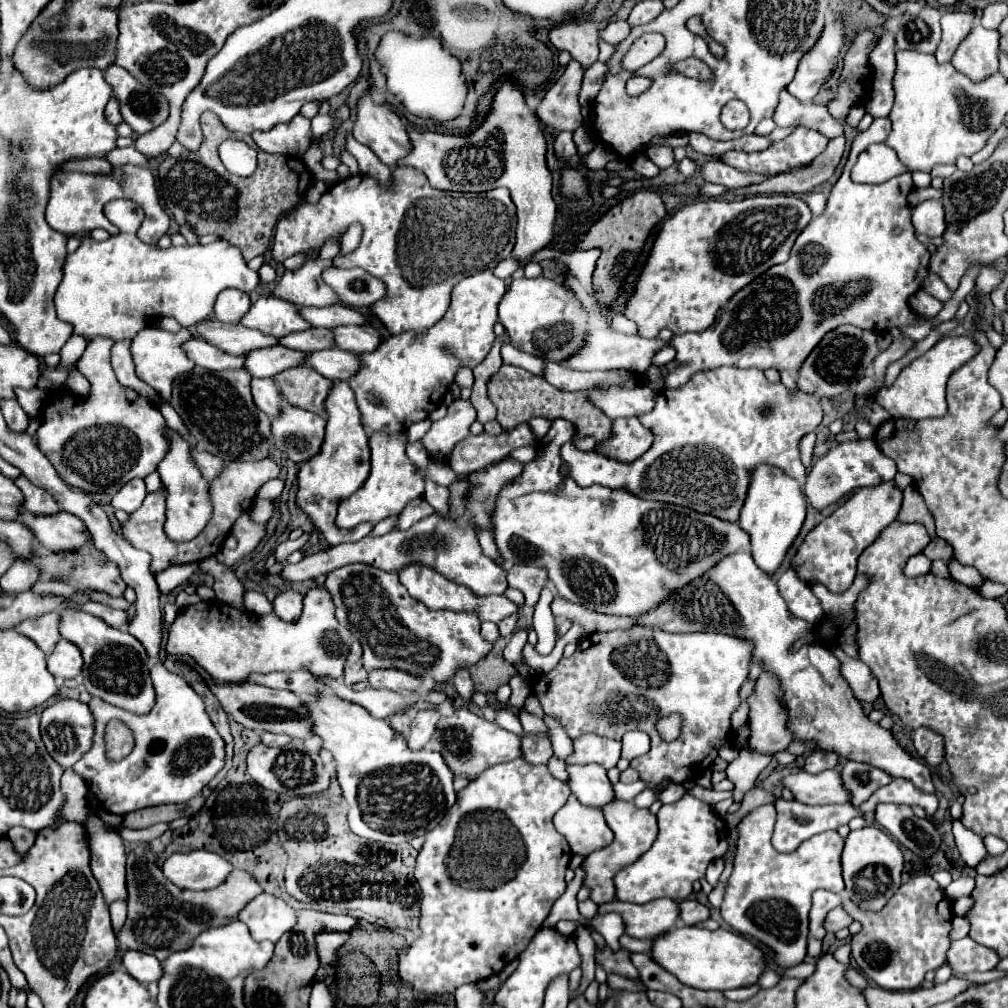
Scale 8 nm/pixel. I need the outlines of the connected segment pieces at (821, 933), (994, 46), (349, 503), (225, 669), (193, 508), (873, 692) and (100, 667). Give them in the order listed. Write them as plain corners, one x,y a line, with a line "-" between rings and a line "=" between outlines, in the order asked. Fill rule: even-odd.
817,889
817,893
813,893
813,905
811,905
811,913
809,913
809,933
811,937
823,939
825,937
825,929
823,929
823,919
827,915
829,909
833,909
835,905
841,903
841,895
831,893
831,891
821,891
=
975,25
951,57
951,65
973,81
981,81
999,69
999,33
=
373,431
369,437
371,469
369,479
365,481
365,489
353,493
353,497
341,501
339,513
335,517
335,525
339,529
353,529
359,523
373,523
373,511
375,511
375,523
389,515
397,515
403,511
403,507
423,495
423,479
419,475
419,467
411,463
411,459
405,453
407,435
405,433
383,433
=
311,587
305,593
305,605
299,621
287,623
269,615
253,615
225,605
217,599
183,607
169,629
167,653
193,657
215,681
243,683
251,673
297,671
305,669
321,677
343,677
345,657
353,643
347,627
339,625
331,593
325,587
=
169,431
169,437
171,437
171,449
165,455
165,459
157,465
157,473
159,473
163,489
167,493
165,533
171,541
191,541
205,529
205,525
209,523
209,519
213,515
213,505
211,505
211,497
209,497
209,481
203,479
193,457
189,455
187,441
183,441
173,431
=
833,647
833,655
839,659
841,675
849,683
849,687
853,689
853,695
861,703
875,703
881,693
879,685
877,685
877,679
869,673
869,667
863,661
845,655
841,647
=
63,609
59,633
63,639
69,639
79,645
85,665
83,665
83,685
93,695
111,705
123,707
131,713
149,713
155,701
155,693
149,679
147,651
143,645
127,631
113,629
95,615
89,615
81,609

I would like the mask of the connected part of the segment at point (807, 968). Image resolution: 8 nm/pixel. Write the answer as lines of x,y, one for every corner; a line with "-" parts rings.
803,961
803,963
799,963
797,967
787,969
787,971
783,973
783,977
801,977
801,979
807,979
809,975
813,975
813,971
815,971
815,963

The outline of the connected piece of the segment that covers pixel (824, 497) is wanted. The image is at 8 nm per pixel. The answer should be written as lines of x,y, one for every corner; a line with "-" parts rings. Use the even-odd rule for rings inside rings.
873,439
847,441
847,443
839,443
827,455
817,459
817,463
807,473
803,495
817,511
821,511
821,509
829,507
831,503
837,503
843,495
847,495
859,487
873,487
873,485
891,481
895,477
895,473
897,473
895,461
885,457

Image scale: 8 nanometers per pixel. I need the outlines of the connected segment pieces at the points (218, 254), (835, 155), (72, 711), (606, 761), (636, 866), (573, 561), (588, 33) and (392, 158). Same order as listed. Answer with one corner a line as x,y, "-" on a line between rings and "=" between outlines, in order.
119,233
109,237
107,241
97,243
89,235
83,237
81,247
67,255
63,267
63,281
55,293
55,307
57,315
73,325
73,331
85,335
85,339
103,335
113,337
115,341
133,339
141,329
151,325
161,317
173,317
183,327
191,327
213,313
213,305
217,295
223,289
239,289
251,293
259,285
259,275
251,271
241,257
241,251
227,241
215,241
209,245
185,245
185,247
171,247
159,249
157,245
147,245
135,237
135,233
=
845,137
831,139
825,151
811,163
805,165
803,169
797,169
793,173
783,173
775,175
773,179
763,181
761,185
751,185
745,189
731,191
733,195
743,195
743,193
795,193
795,195
805,195
813,191
815,187
823,185
839,165
841,157
845,151
=
61,699
53,705
49,705
41,713
41,739
45,741
45,747
49,755
63,767
73,767
93,745
93,733
95,733
95,721
89,705
75,701
75,699
=
595,733
581,735
573,739
573,753
565,759
567,763
599,763
605,769
611,769
617,765
621,755
621,741
605,739
=
683,795
673,805
663,805
657,813
659,835
649,851
645,851
637,861
619,869
613,877
615,893
619,901
629,903
649,903
659,897
671,897
683,901
691,895
693,879
705,875
707,865
713,859
725,855
725,823
723,819
703,801
693,795
=
555,419
551,431
541,439
539,457
525,465
521,481
507,485
495,503
493,537
505,561
519,565
543,567
555,583
557,593
571,603
607,615
637,617
657,607
669,591
687,585
701,573
709,571
721,557
749,551
749,535
737,523
727,523
711,515
697,513
689,507
649,501
609,487
579,487
573,479
559,475
559,449
575,433
565,419
=
591,21
561,23
551,29
549,39
559,51
567,51
577,63
581,63
583,69
587,69
589,65
593,65
597,61
599,27
=
369,95
359,101
353,137
367,145
391,169
411,153
411,141
399,115
387,105
373,103

